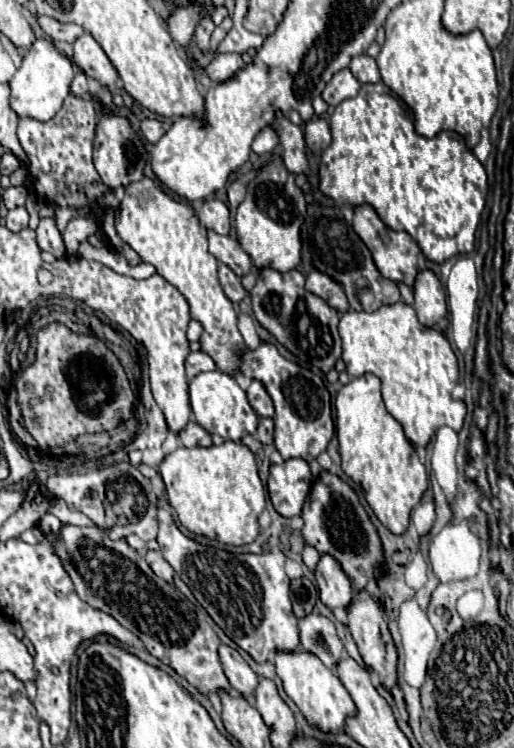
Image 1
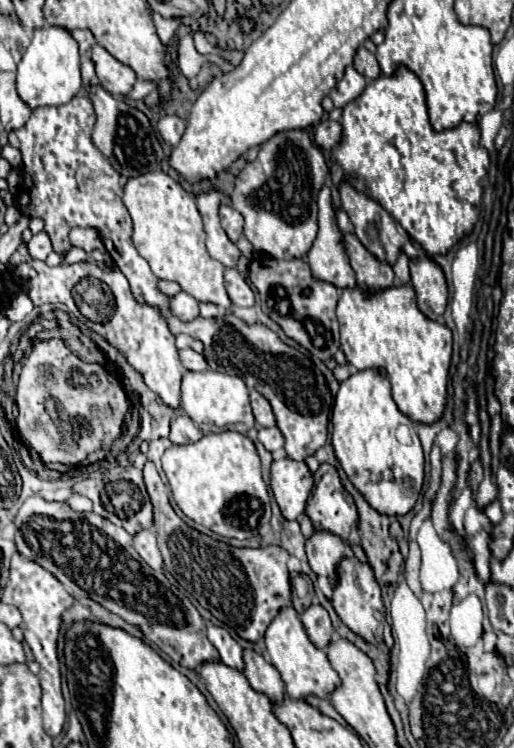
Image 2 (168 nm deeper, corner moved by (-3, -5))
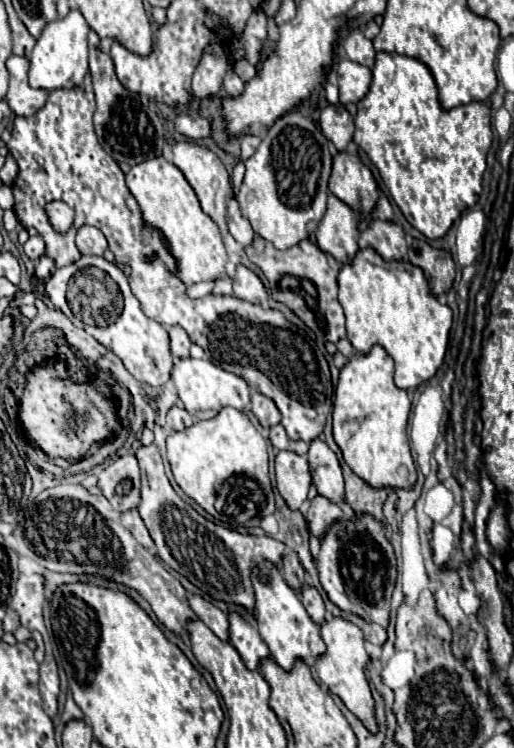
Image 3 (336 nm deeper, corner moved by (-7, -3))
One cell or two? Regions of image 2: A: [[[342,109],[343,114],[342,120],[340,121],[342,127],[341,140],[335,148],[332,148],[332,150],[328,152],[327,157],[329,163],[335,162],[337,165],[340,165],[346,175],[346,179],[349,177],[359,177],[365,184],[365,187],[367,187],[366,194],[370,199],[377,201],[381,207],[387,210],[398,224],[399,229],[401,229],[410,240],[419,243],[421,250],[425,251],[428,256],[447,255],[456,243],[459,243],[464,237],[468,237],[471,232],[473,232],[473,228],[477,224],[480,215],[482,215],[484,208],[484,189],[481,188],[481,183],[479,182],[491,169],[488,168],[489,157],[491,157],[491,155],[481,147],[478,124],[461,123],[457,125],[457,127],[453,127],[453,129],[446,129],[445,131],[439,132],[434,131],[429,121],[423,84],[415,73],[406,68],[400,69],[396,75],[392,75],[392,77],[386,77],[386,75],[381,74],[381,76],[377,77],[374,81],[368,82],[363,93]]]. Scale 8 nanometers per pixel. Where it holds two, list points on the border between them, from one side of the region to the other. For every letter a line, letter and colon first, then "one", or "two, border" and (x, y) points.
A: one

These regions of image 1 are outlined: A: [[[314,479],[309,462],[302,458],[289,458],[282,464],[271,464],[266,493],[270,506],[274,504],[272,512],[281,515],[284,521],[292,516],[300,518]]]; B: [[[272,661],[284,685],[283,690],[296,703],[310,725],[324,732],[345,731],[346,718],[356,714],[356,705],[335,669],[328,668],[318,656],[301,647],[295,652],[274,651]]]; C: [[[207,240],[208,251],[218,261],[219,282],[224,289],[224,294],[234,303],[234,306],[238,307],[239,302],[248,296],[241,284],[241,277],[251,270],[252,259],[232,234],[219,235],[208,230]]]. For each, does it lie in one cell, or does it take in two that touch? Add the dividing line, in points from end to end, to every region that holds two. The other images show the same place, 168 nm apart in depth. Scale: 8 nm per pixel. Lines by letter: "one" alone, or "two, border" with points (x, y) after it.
A: one
B: one
C: two, border (218, 261), (225, 263), (240, 277)

